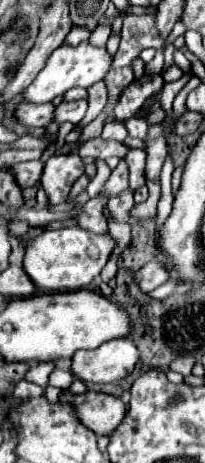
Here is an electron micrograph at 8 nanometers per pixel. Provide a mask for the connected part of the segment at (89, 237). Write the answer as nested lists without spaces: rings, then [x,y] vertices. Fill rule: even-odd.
[[[64,227],[56,231],[44,231],[28,247],[24,255],[24,271],[32,283],[46,293],[78,291],[92,283],[106,265],[114,249],[110,235],[94,235],[82,227]]]

